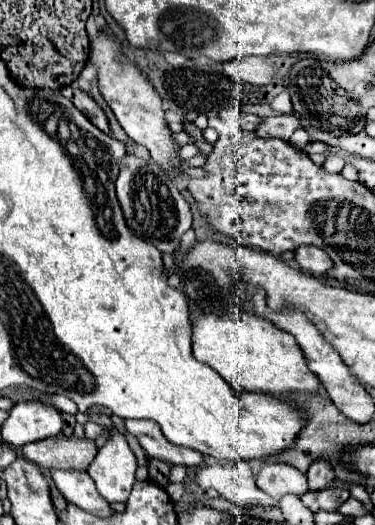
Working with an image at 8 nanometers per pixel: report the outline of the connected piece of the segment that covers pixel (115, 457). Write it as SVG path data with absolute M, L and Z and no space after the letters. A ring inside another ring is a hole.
M111 430L111 440L99 448L87 472L93 478L97 492L113 504L129 498L129 492L135 484L135 470L137 460L125 436L119 430Z

